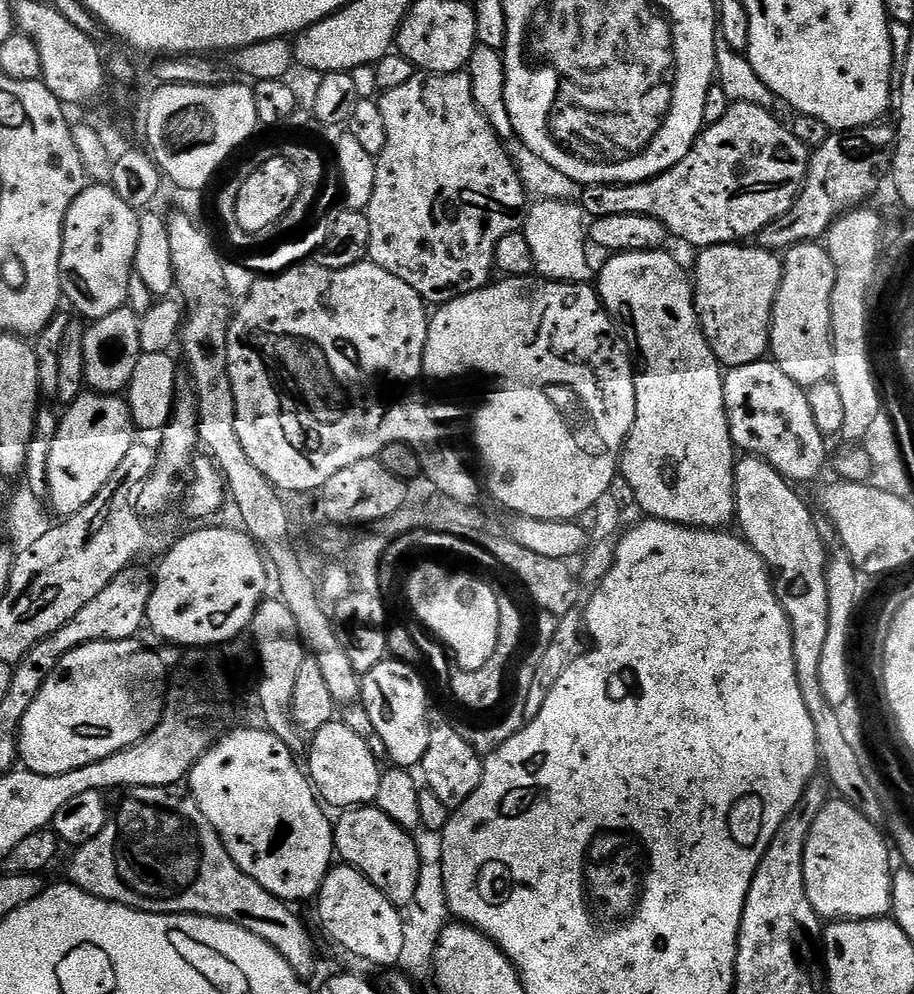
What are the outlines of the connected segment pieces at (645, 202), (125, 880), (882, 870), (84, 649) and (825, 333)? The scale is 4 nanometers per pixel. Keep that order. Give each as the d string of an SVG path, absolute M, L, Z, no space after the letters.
M729 103L726 114L722 114L719 122L707 125L704 131L694 142L694 146L690 150L690 154L686 154L686 158L682 158L682 162L675 164L670 170L666 170L662 174L658 174L649 180L643 180L637 184L629 184L627 186L609 186L606 184L589 184L579 193L578 203L589 217L609 216L610 214L646 214L650 218L658 218L658 222L662 222L667 226L669 233L673 237L676 236L680 240L685 240L688 244L693 244L696 250L713 248L715 244L735 244L737 242L747 241L747 236L752 238L759 237L760 231L766 226L770 226L778 218L782 218L782 214L786 214L793 206L794 202L799 198L800 191L804 188L804 183L808 177L808 161L810 159L810 148L807 148L786 125L780 120L772 117L773 113L762 106Z
M173 786L125 791L120 805L117 808L115 805L109 815L102 834L73 851L76 853L68 864L67 879L91 896L127 908L137 908L140 912L157 912L167 916L218 916L221 920L234 922L270 942L270 946L274 946L274 950L290 962L301 978L308 978L316 968L316 950L303 922L288 909L291 907L285 901L270 895L257 880L239 868L218 838L214 826L206 822L206 814L202 814L196 799L187 791L180 790Z
M839 798L829 799L826 807L814 818L810 838L804 851L804 885L806 898L816 915L828 922L837 920L878 920L892 911L892 877L894 867L888 857L890 844L877 825L866 819L854 806Z
M136 638L131 640L95 640L89 644L78 646L78 650L70 650L70 654L66 654L62 658L62 662L58 662L58 666L50 674L50 678L46 678L42 690L38 690L38 698L34 698L34 706L30 706L30 710L26 710L26 714L20 723L18 756L22 764L24 760L23 767L27 771L46 774L47 776L66 774L70 770L78 770L82 766L90 766L102 758L110 758L110 754L120 752L123 748L128 748L132 744L137 744L143 736L148 736L155 730L157 724L160 723L160 717L164 714L164 705L166 703L164 664L150 649L143 648L138 641L139 639Z
M820 242L796 244L783 253L784 273L780 279L780 289L772 307L772 342L771 359L777 366L786 370L786 375L794 378L807 390L810 386L818 386L818 382L831 380L834 370L834 350L832 349L832 295L836 271L827 247Z

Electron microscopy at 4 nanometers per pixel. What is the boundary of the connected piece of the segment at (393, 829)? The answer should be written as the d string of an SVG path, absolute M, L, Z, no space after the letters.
M375 806L349 808L334 824L334 852L343 863L357 868L389 902L407 906L415 898L419 880L419 854L411 831L400 828Z

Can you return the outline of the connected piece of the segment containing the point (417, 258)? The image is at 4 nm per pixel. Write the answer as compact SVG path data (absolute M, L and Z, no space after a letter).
M461 70L458 72L421 72L417 71L415 76L410 78L410 82L405 82L403 86L398 86L394 90L383 93L378 100L380 109L382 110L382 119L386 122L386 146L382 150L380 156L375 157L376 173L374 174L374 194L370 194L370 202L366 209L368 214L368 221L370 222L370 250L368 251L368 260L371 263L378 265L382 270L386 270L390 274L394 274L394 278L402 278L402 282L406 282L406 286L410 286L415 290L420 297L432 306L439 306L441 304L449 304L454 298L458 298L462 294L470 294L474 290L479 288L485 288L487 284L493 279L492 268L497 267L496 263L496 246L502 242L502 238L506 238L506 234L511 232L519 232L524 227L524 217L526 215L526 209L530 204L530 195L527 189L524 187L524 180L521 176L521 171L516 168L515 163L512 161L512 157L509 156L508 149L505 141L501 140L496 135L496 131L492 129L492 124L488 121L487 116L482 114L480 107L474 102L474 94L472 93L472 83L468 77L467 71Z

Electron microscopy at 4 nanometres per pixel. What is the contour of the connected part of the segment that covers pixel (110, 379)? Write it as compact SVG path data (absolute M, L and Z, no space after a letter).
M130 307L114 310L106 318L93 320L84 333L85 385L93 392L120 394L132 380L134 366L138 366L140 351L140 317Z

